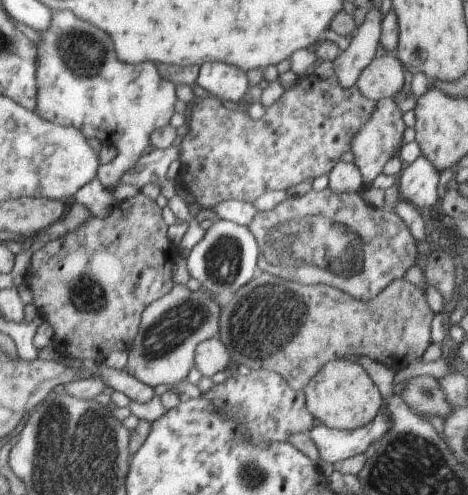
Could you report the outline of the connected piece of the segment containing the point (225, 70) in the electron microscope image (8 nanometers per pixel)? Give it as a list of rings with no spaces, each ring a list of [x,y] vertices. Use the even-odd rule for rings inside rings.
[[[210,62],[200,65],[196,84],[210,92],[219,101],[234,102],[241,100],[249,91],[248,74],[226,62]]]

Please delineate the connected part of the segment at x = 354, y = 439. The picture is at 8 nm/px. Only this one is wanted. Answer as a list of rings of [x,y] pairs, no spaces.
[[[380,408],[372,422],[355,430],[330,429],[318,422],[307,434],[314,438],[320,459],[336,464],[340,460],[364,454],[371,445],[382,442],[384,434],[388,434],[394,424],[392,414],[388,412],[391,412],[388,408]]]

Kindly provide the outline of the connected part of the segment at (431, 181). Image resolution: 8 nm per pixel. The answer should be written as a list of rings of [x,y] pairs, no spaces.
[[[420,156],[412,164],[403,166],[399,187],[401,198],[426,213],[437,204],[440,175],[440,170],[436,170],[426,156]]]

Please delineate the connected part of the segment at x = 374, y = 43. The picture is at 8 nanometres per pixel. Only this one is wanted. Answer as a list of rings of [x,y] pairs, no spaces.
[[[379,8],[370,10],[370,12],[366,14],[364,22],[357,28],[358,32],[356,32],[356,36],[353,37],[352,42],[348,44],[348,48],[334,60],[334,75],[342,88],[354,87],[362,70],[375,58],[381,38],[380,16],[382,16],[382,14],[380,14]]]

